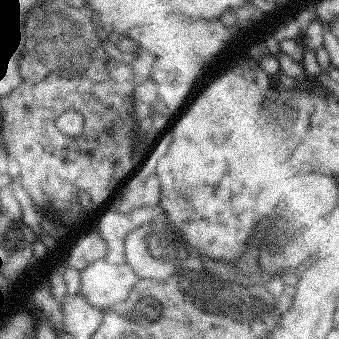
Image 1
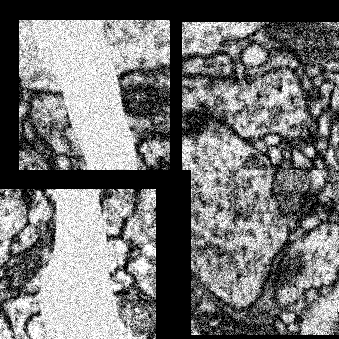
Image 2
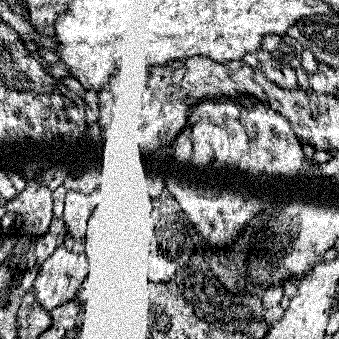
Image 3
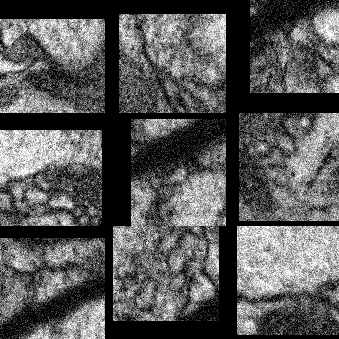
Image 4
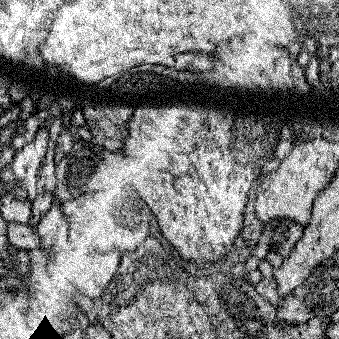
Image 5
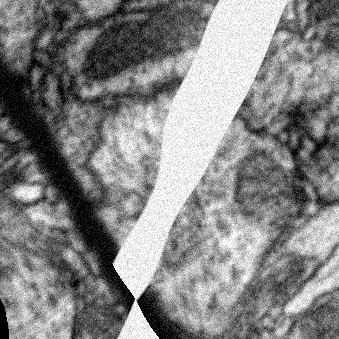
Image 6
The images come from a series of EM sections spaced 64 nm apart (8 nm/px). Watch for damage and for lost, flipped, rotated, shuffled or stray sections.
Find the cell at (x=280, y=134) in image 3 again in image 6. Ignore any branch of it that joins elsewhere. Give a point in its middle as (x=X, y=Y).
(x=214, y=185)

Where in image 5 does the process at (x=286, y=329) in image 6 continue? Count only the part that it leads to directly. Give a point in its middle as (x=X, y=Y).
(x=268, y=288)

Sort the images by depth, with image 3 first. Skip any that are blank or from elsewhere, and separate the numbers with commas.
3, 1, 2, 4, 5, 6

